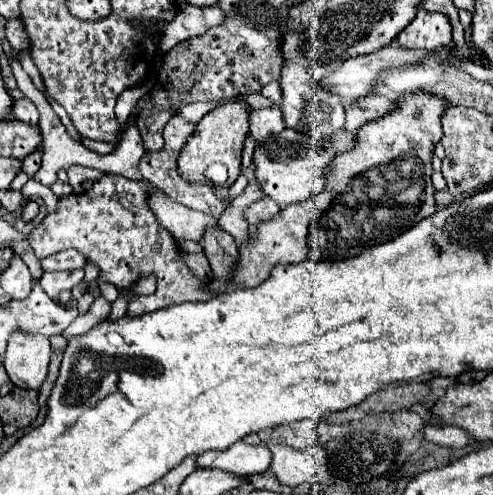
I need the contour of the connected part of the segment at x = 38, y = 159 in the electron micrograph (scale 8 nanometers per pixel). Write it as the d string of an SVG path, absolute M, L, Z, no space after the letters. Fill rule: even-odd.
M38 147L36 151L32 151L30 155L26 155L24 157L24 161L22 161L22 171L26 173L26 175L34 175L38 169L40 169L40 163L42 163L42 155L44 155L44 149L42 147Z

